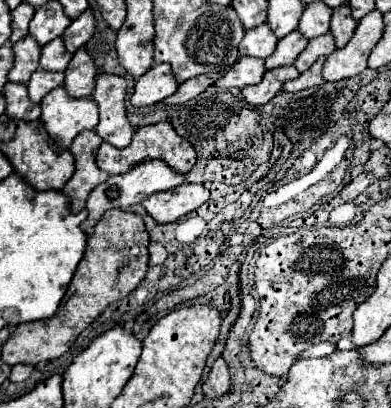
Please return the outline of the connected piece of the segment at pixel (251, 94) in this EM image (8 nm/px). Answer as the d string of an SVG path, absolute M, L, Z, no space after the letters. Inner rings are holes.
M284 66L284 68L274 68L274 70L268 70L262 78L260 84L256 86L246 86L242 90L244 98L248 104L252 106L262 106L266 102L270 102L280 90L282 90L282 84L288 82L288 80L294 80L296 76L300 76L300 72L294 68L294 66Z

